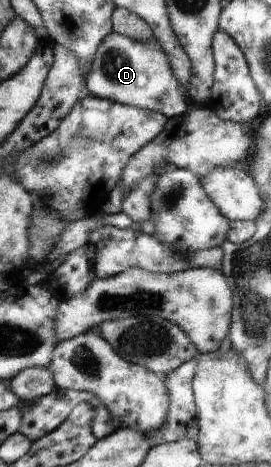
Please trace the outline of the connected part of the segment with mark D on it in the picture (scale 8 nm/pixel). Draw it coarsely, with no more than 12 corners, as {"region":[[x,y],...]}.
{"region":[[113,31],[88,91],[168,119],[192,109],[155,35]]}

